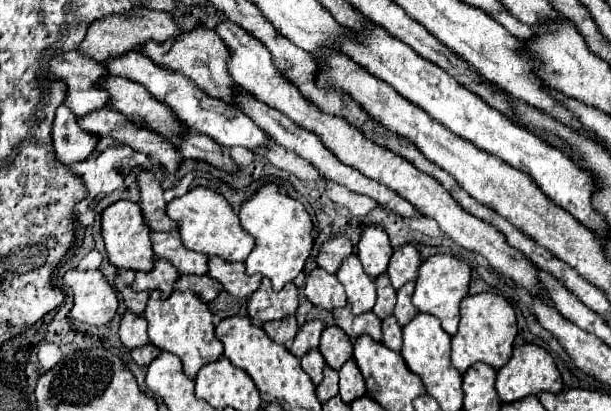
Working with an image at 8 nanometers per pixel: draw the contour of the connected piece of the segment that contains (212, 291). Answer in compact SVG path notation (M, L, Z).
M181 275L179 281L177 281L177 285L175 285L175 289L177 289L177 291L187 291L187 289L191 289L191 291L195 291L205 303L209 303L209 301L213 301L213 299L219 295L219 291L221 291L223 287L221 287L219 281L213 281L213 277L209 277L209 275L201 275L201 277L197 277L197 275Z

